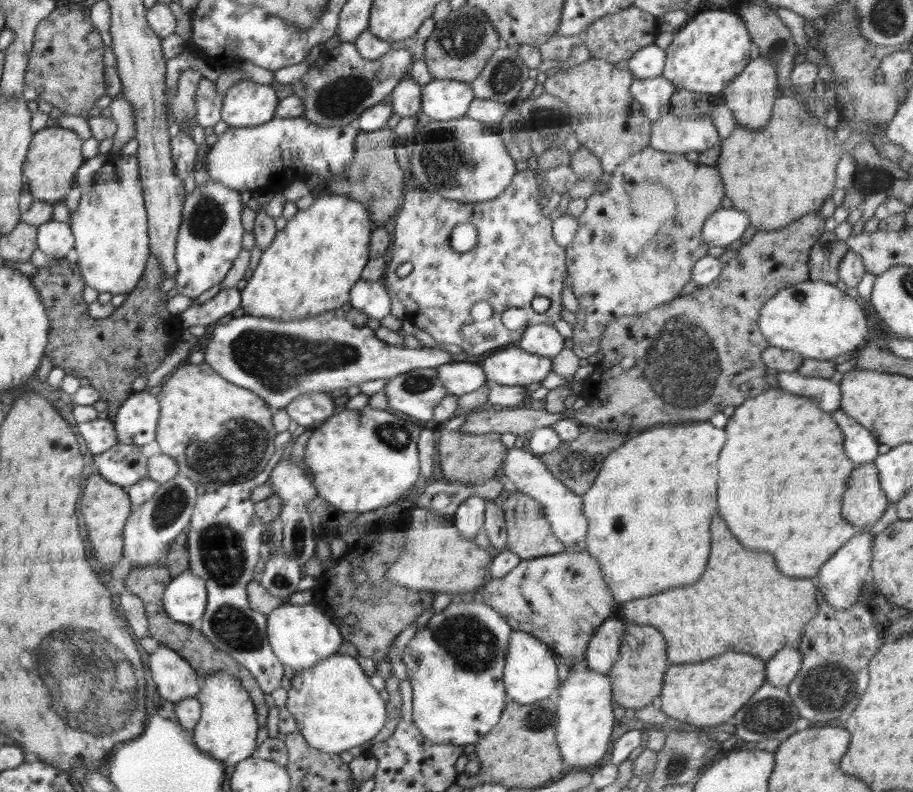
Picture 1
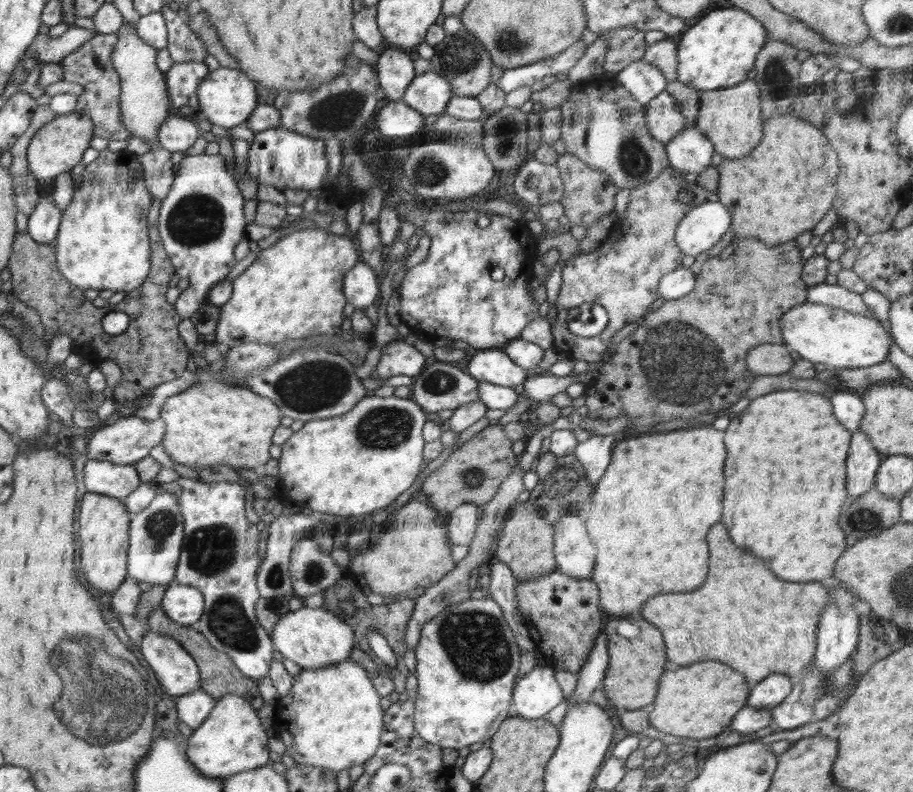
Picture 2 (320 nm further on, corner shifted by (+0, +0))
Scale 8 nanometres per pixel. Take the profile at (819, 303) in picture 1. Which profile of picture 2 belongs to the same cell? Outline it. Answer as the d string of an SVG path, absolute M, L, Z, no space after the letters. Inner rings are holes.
M804 301L802 304L791 308L780 319L780 334L784 345L790 351L796 351L803 360L822 363L828 367L840 369L864 368L883 363L890 351L890 336L882 323L866 315L853 313L843 308L836 308L820 302Z

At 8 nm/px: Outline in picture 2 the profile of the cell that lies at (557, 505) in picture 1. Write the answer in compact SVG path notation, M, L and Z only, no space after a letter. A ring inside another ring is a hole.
M568 512L553 523L553 529L553 551L557 570L574 578L590 580L593 568L595 567L597 550L586 530L583 515L574 515Z

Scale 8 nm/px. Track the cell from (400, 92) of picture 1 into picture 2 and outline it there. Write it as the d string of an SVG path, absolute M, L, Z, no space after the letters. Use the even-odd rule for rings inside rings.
M387 46L378 54L376 71L381 96L385 100L398 100L403 97L406 88L417 75L414 61L405 51L395 46Z

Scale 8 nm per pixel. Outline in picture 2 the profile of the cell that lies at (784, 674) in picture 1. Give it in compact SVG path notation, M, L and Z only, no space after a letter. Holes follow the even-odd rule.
M776 672L758 681L751 688L747 704L754 708L771 709L780 704L793 689L790 676Z

